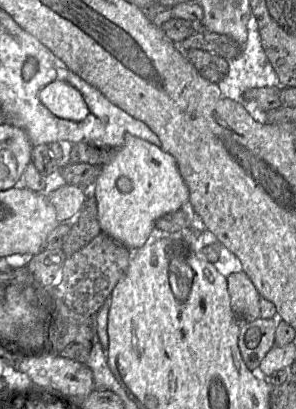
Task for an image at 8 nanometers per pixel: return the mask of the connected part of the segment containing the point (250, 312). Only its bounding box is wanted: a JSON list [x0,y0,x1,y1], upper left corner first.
[227,271,261,328]

